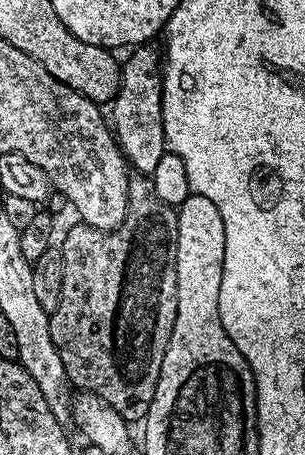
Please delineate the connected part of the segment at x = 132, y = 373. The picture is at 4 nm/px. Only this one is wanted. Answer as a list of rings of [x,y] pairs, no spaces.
[[[135,175],[127,182],[127,214],[117,228],[104,232],[91,225],[75,223],[61,242],[63,253],[64,275],[61,277],[59,306],[49,314],[53,347],[57,347],[57,355],[61,355],[63,366],[67,372],[67,380],[76,390],[95,393],[102,401],[109,403],[113,411],[122,415],[128,423],[139,423],[144,420],[155,394],[155,384],[161,371],[161,363],[165,359],[165,347],[169,343],[169,335],[173,331],[173,323],[177,319],[177,271],[175,270],[175,244],[177,243],[177,209],[166,205],[157,195],[150,176]]]

